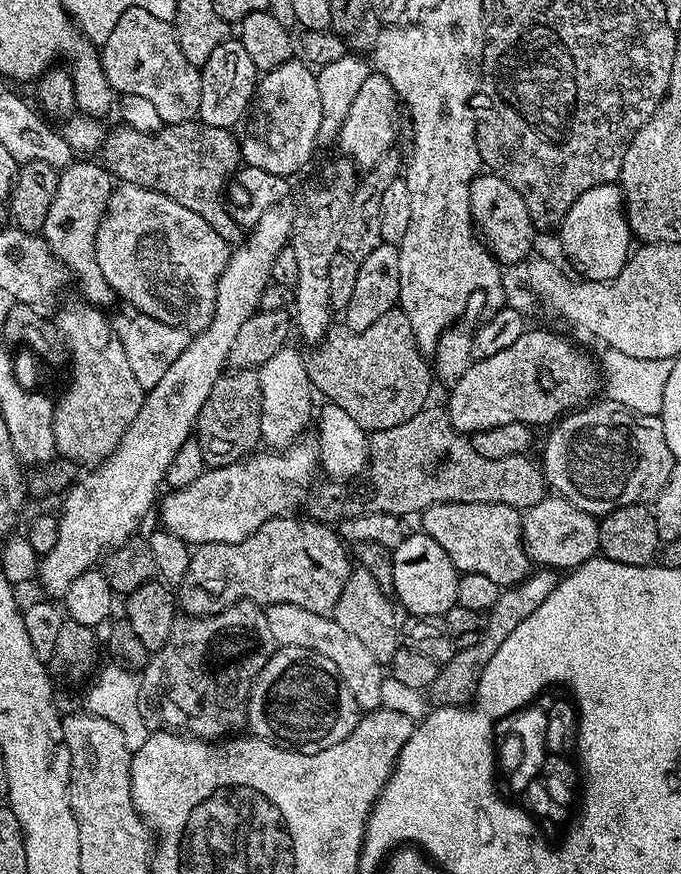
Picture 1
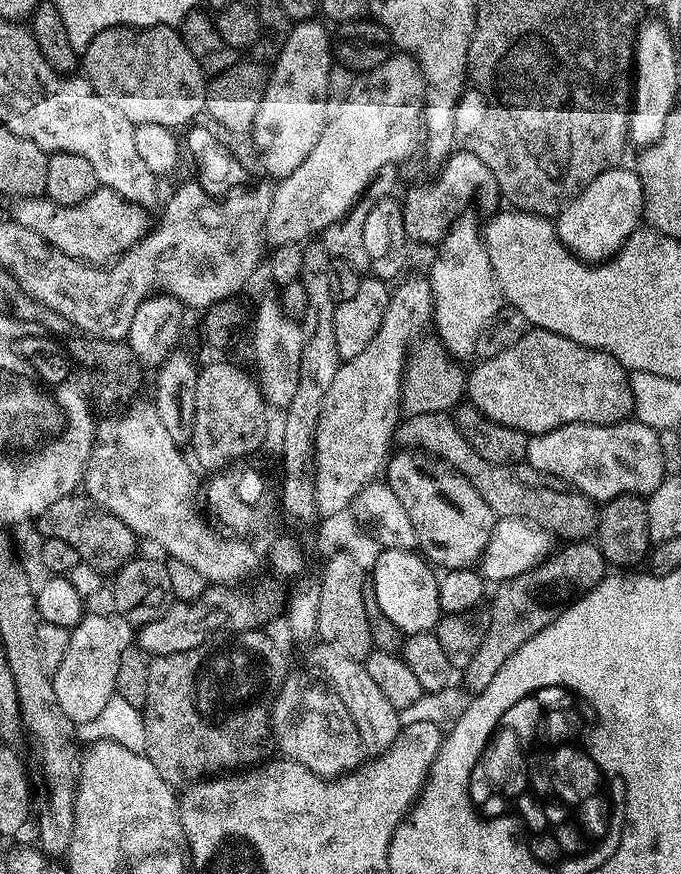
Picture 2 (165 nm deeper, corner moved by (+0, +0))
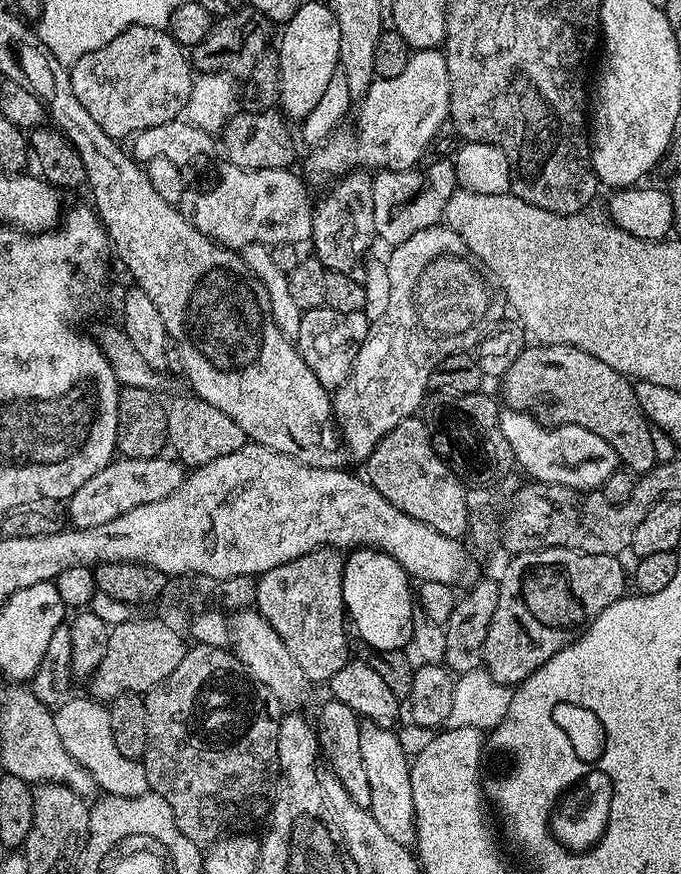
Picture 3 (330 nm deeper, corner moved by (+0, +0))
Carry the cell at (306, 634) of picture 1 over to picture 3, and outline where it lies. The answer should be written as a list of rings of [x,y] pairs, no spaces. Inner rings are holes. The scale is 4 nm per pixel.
[[[364,722],[360,725],[362,742],[362,766],[366,766],[366,782],[370,782],[370,806],[374,822],[394,838],[394,842],[405,846],[416,842],[416,811],[414,794],[410,786],[410,758],[402,750],[400,737],[392,728],[382,728],[378,724]]]

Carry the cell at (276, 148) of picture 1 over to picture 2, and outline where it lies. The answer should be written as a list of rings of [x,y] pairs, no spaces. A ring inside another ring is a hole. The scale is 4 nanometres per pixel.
[[[319,19],[302,20],[292,25],[292,32],[286,38],[286,46],[276,60],[274,67],[267,73],[262,102],[258,106],[258,118],[254,118],[254,126],[250,133],[253,147],[256,149],[259,167],[273,181],[285,180],[302,162],[306,162],[310,150],[322,138],[322,130],[328,124],[330,107],[328,99],[330,93],[330,70],[334,67],[334,53],[332,50],[332,36],[322,25]]]

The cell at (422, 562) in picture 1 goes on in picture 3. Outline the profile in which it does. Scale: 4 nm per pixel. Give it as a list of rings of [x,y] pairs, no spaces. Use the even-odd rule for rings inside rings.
[[[358,548],[347,553],[342,574],[344,610],[354,632],[356,627],[369,649],[399,652],[407,646],[414,611],[414,588],[411,586],[408,573],[394,557],[376,548]]]

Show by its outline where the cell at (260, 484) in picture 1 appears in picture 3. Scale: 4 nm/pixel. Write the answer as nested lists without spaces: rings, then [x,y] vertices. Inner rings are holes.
[[[437,226],[427,228],[426,230],[418,230],[418,234],[406,238],[406,242],[395,245],[389,252],[392,253],[386,256],[386,263],[388,265],[388,273],[390,274],[390,303],[388,303],[386,311],[383,312],[382,318],[378,318],[369,327],[366,342],[362,342],[362,350],[358,350],[358,358],[354,358],[354,366],[350,370],[350,378],[346,378],[346,382],[342,387],[335,389],[332,396],[332,410],[336,427],[342,433],[342,440],[346,445],[347,455],[351,459],[353,456],[354,459],[360,460],[360,462],[367,461],[368,455],[374,450],[374,446],[378,446],[378,442],[382,442],[382,438],[386,438],[386,434],[390,434],[390,430],[394,430],[394,426],[398,426],[398,422],[417,415],[421,411],[419,408],[420,403],[424,400],[424,391],[429,391],[432,374],[440,367],[445,358],[457,354],[471,353],[476,345],[488,333],[493,332],[497,324],[505,319],[504,312],[506,313],[504,292],[500,289],[496,277],[473,254],[470,246],[466,246],[466,242],[462,242],[462,238],[458,238],[458,234],[452,228]]]

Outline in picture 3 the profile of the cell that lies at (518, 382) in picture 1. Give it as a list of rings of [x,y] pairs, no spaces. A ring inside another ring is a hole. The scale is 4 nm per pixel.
[[[533,343],[514,358],[514,366],[501,377],[500,384],[507,407],[529,412],[545,426],[573,424],[590,430],[590,434],[598,434],[598,438],[614,448],[627,471],[643,474],[656,467],[653,425],[644,421],[640,400],[632,389],[633,381],[614,370],[614,366],[606,366],[606,362],[594,358],[594,354],[586,354],[586,350],[574,346]]]

